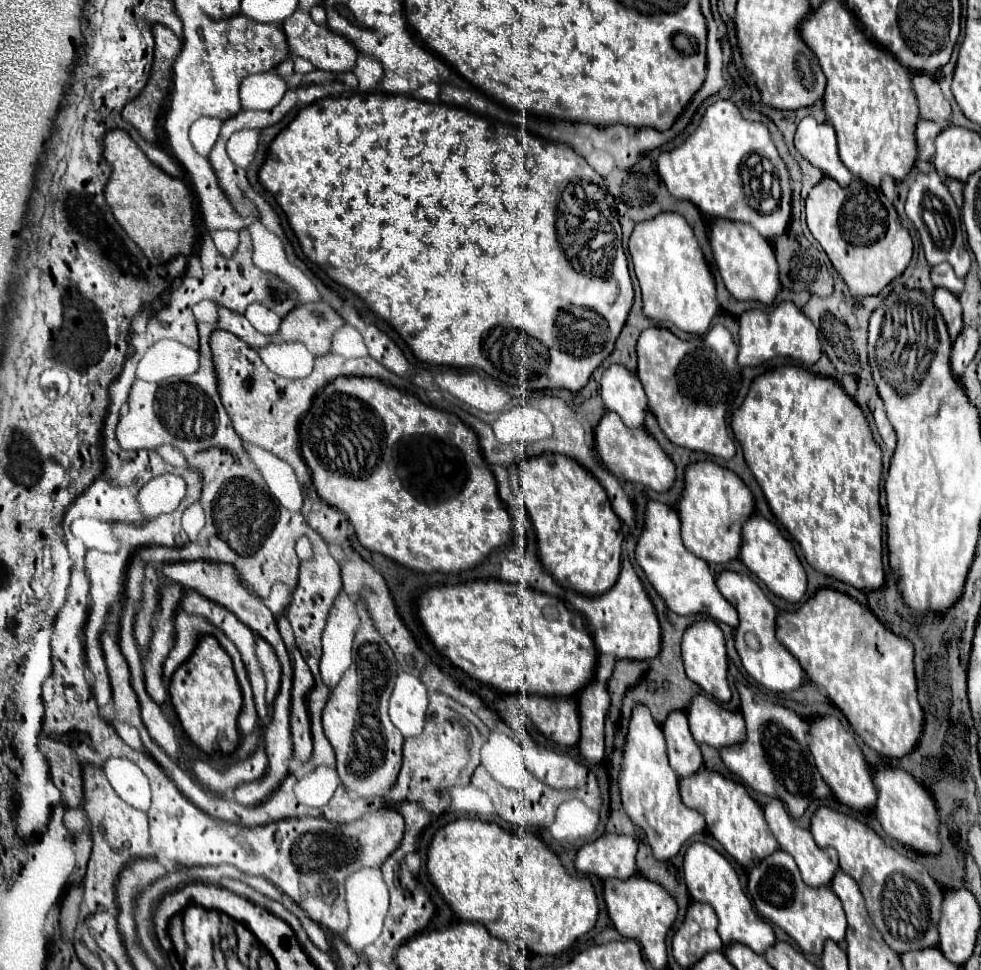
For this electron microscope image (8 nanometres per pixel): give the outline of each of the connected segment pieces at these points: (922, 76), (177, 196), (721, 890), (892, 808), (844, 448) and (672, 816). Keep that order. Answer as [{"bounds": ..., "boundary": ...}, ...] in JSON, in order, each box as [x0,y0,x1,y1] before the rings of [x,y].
[{"bounds":[912,73,952,123],"boundary":[[[914,73],[912,75],[912,89],[918,99],[920,107],[920,117],[924,121],[934,121],[934,123],[946,123],[952,115],[950,103],[944,99],[936,79],[926,73]]]},{"bounds":[104,129,196,263],"boundary":[[[122,129],[106,131],[104,159],[112,167],[112,173],[104,187],[106,203],[110,205],[116,221],[144,251],[144,255],[152,263],[166,263],[178,253],[190,255],[196,237],[196,227],[192,211],[192,191],[186,181],[174,179],[166,175],[160,167],[152,165],[148,157],[138,149],[138,145],[130,139],[130,135]]]},{"bounds":[684,843,774,953],"boundary":[[[692,843],[684,855],[684,881],[690,891],[690,897],[700,903],[710,903],[718,915],[718,933],[724,943],[738,941],[748,945],[752,951],[762,953],[770,943],[774,943],[772,927],[754,911],[750,899],[746,897],[744,889],[740,887],[738,875],[734,867],[710,845],[706,843]]]},{"bounds":[874,767,940,853],"boundary":[[[880,767],[874,769],[874,787],[878,791],[876,799],[876,819],[880,821],[886,835],[914,851],[920,853],[938,853],[940,841],[938,841],[938,811],[934,807],[934,801],[930,799],[930,793],[914,781],[910,773],[906,773],[900,767]]]},{"bounds":[730,365,884,591],"boundary":[[[796,365],[766,371],[752,381],[744,403],[732,413],[730,425],[774,517],[804,547],[806,561],[820,573],[856,589],[872,591],[884,583],[880,509],[882,451],[872,437],[862,409],[836,383],[836,379],[810,373]]]},{"bounds":[618,705,706,861],"boundary":[[[636,705],[632,709],[630,727],[624,739],[618,787],[624,813],[632,819],[636,827],[640,827],[646,833],[652,855],[658,861],[670,861],[680,851],[686,839],[690,839],[698,831],[704,831],[706,827],[704,817],[698,811],[688,809],[680,799],[678,775],[668,765],[662,729],[652,719],[646,705]]]}]

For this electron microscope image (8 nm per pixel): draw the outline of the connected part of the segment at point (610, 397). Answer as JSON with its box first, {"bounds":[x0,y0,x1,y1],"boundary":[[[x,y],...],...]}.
{"bounds":[600,365,648,427],"boundary":[[[610,365],[602,375],[600,395],[606,409],[618,413],[628,427],[642,427],[648,403],[636,373],[622,365]]]}

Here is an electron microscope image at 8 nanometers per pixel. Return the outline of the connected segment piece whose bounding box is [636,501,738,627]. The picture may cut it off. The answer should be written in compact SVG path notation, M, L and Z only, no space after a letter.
M648 501L646 513L644 513L644 529L636 543L636 561L644 569L648 581L656 589L656 593L662 597L666 607L678 615L692 615L692 613L704 613L710 615L716 621L722 621L730 627L738 625L738 615L734 607L726 599L722 599L722 593L718 591L714 583L714 575L708 567L708 563L696 555L692 555L682 539L680 539L680 519L674 507L664 505L660 501Z

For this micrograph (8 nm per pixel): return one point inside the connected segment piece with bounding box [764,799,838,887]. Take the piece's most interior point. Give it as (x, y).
(817, 866)

